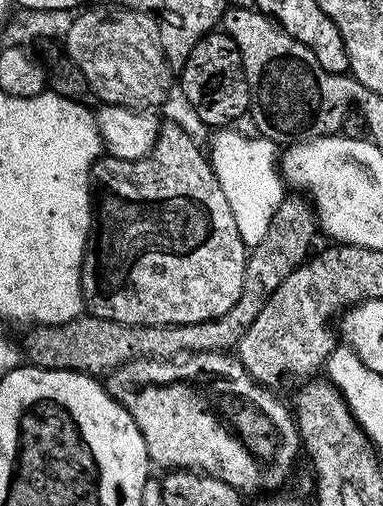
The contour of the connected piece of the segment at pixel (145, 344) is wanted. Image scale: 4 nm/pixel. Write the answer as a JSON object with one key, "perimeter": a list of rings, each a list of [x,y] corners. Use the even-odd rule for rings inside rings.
{"perimeter":[[[286,195],[267,227],[267,235],[263,235],[261,242],[252,246],[248,254],[243,291],[227,315],[190,325],[124,325],[111,319],[82,315],[62,325],[30,328],[26,332],[29,334],[25,337],[25,345],[23,341],[24,356],[41,369],[66,369],[72,373],[108,375],[123,363],[144,357],[177,359],[190,353],[232,350],[239,339],[247,335],[247,327],[255,323],[259,311],[263,311],[275,287],[279,287],[279,283],[283,283],[283,279],[287,279],[287,275],[291,275],[291,271],[295,271],[310,256],[313,236],[318,236],[318,233],[319,226],[312,204],[304,196]]]}

